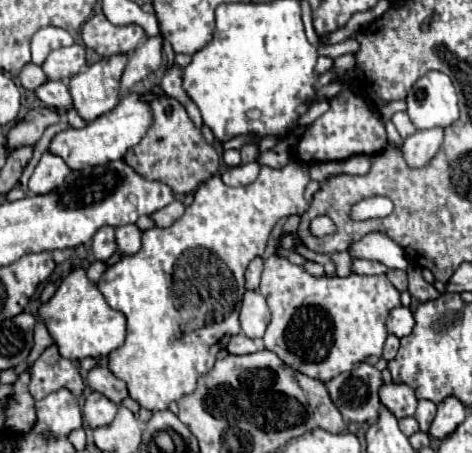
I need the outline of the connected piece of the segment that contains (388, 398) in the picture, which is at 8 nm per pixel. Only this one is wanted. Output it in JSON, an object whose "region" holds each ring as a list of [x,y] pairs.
{"region":[[[396,383],[382,385],[380,401],[396,419],[412,417],[418,403],[414,391],[408,385],[396,385]]]}

